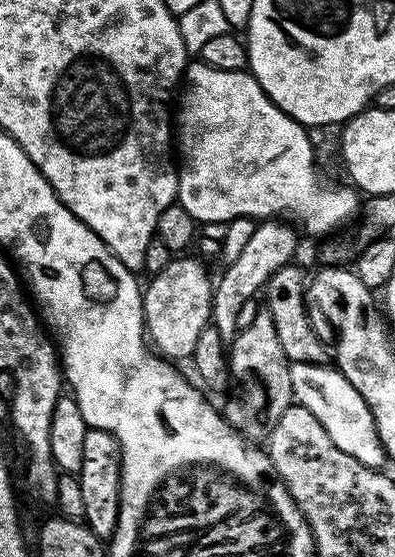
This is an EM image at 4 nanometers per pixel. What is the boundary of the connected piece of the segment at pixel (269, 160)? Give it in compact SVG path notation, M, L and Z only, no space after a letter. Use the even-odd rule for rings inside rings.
M195 61L195 63L191 62L186 69L184 86L180 91L180 96L181 95L182 104L176 107L176 151L180 156L180 166L178 167L178 198L176 202L184 209L188 209L188 213L192 213L192 217L199 224L203 225L212 222L229 223L231 219L270 221L275 217L285 217L287 220L297 224L303 232L306 230L310 235L327 234L326 236L329 236L331 233L334 233L329 233L329 231L334 231L337 227L344 226L353 215L355 218L355 216L359 214L359 192L350 185L345 185L346 187L333 187L332 184L325 183L325 181L318 176L318 167L314 164L314 147L310 144L309 137L306 136L309 135L307 128L294 120L292 116L285 115L285 113L283 113L264 93L264 89L254 80L254 76L250 74L249 70L221 71L220 69L212 69L207 63L201 61Z

